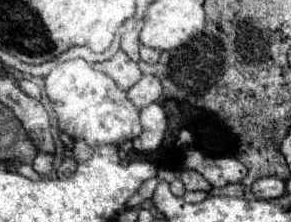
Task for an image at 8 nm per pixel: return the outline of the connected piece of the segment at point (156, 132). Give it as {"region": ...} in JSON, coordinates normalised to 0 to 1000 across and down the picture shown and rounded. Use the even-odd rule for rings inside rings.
{"region":[[[519,464],[512,482],[485,491],[485,563],[491,599],[457,626],[457,662],[478,689],[512,689],[533,680],[574,586],[574,523],[560,482],[546,464]]]}

